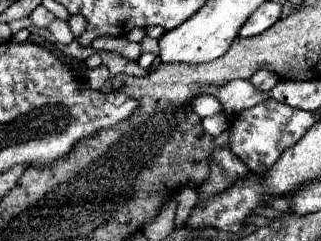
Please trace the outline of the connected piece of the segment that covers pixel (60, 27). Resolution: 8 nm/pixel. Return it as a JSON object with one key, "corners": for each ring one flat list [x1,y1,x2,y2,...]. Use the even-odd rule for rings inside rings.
{"corners":[[54,19,54,21,50,23,48,29,52,31,52,35,54,35,54,39,56,39,58,43,64,43,64,45,70,43,70,27,68,27,66,21,62,21,62,19]]}

